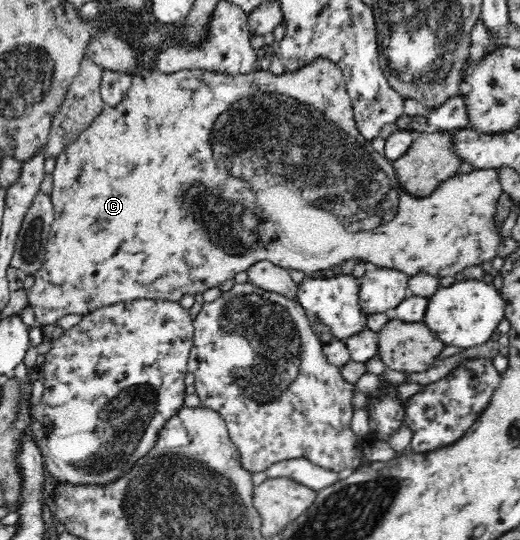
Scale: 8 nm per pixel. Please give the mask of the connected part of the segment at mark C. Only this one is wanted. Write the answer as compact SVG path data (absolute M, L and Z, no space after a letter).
M319 57L293 73L279 75L262 69L236 76L201 70L181 70L169 75L139 70L133 75L121 103L106 105L96 115L92 125L55 157L52 191L49 195L55 217L49 240L45 244L45 261L37 269L34 283L27 290L28 305L34 309L36 321L41 326L55 325L65 315L85 315L93 309L119 302L136 299L179 302L184 295L195 296L211 287L219 287L227 279L233 279L238 273L247 271L251 265L263 260L287 271L296 269L307 275L332 274L343 263L353 260L355 263L363 261L368 268L393 268L409 277L425 273L441 279L445 276L454 277L467 266L481 265L497 257L496 252L504 238L500 234L501 225L496 225L494 220L496 205L502 193L497 170L477 168L461 177L450 177L425 197L407 193L397 181L398 175L392 162L387 156L378 153L371 140L365 138L356 127L343 72L330 59Z

